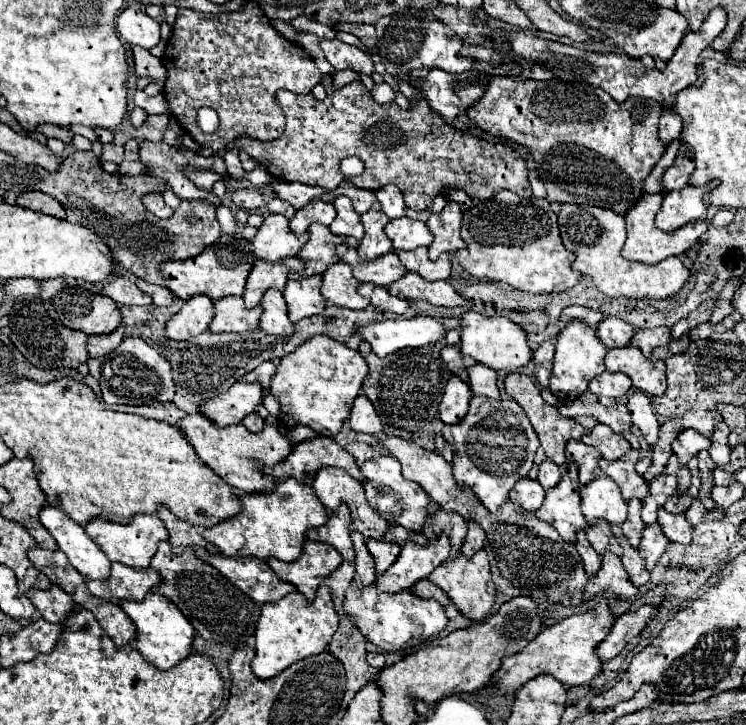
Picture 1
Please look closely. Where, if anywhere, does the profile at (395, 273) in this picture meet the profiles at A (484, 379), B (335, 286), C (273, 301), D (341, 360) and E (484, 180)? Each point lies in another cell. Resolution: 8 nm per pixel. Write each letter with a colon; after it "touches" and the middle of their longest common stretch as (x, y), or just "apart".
A: apart
B: touches (351, 269)
C: apart
D: apart
E: apart

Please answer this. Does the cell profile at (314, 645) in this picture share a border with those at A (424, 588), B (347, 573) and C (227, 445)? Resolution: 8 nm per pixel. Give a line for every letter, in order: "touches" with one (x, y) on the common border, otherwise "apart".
A: apart
B: touches (332, 599)
C: apart

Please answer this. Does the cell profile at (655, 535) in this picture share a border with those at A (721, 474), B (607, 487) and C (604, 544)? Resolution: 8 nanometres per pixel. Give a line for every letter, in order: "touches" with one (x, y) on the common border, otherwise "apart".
A: apart
B: apart
C: apart

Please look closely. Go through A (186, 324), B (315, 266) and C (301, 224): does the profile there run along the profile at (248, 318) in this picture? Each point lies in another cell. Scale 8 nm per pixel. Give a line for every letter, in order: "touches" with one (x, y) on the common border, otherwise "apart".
A: touches (213, 314)
B: apart
C: apart

